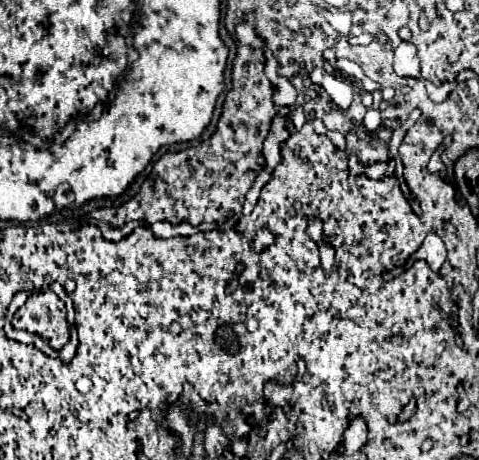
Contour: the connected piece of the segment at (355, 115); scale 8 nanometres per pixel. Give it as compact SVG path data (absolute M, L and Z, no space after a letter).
M355 94L352 104L350 105L347 112L345 112L345 113L352 120L355 120L357 125L360 125L360 124L362 124L362 120L363 120L367 110L368 109L361 103L360 96Z

